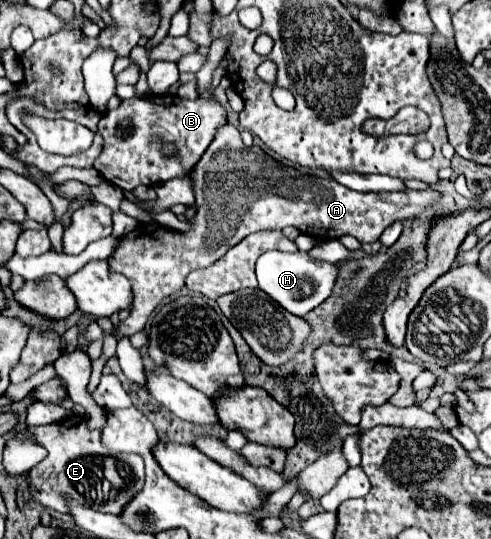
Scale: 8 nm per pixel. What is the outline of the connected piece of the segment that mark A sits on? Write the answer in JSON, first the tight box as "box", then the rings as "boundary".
{"box":[107,125,439,341],"boundary":[[[223,125],[217,131],[215,139],[195,165],[191,179],[195,185],[197,213],[189,219],[189,231],[171,231],[157,223],[139,223],[135,231],[119,239],[115,251],[107,259],[109,269],[125,275],[135,293],[129,317],[117,325],[117,341],[143,329],[157,305],[181,291],[191,271],[213,265],[249,233],[293,225],[301,233],[323,241],[353,235],[359,243],[373,243],[391,223],[417,217],[439,197],[439,193],[431,189],[379,193],[351,191],[329,177],[285,167],[273,161],[265,151],[247,149],[233,125]]]}

